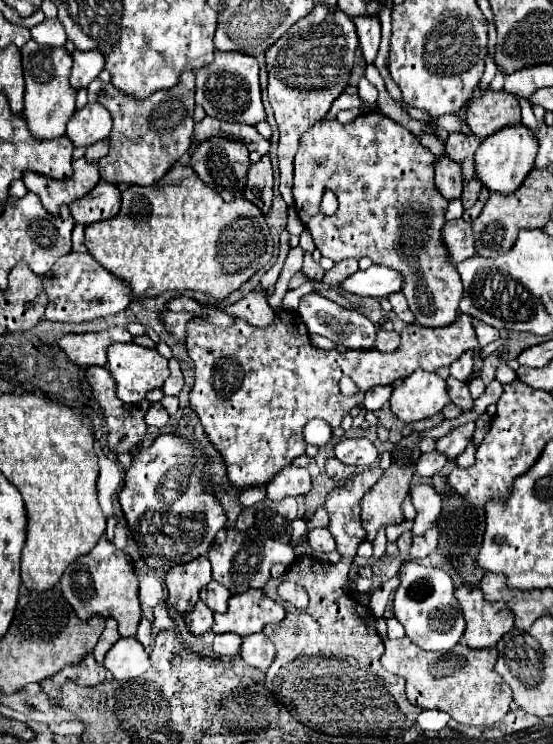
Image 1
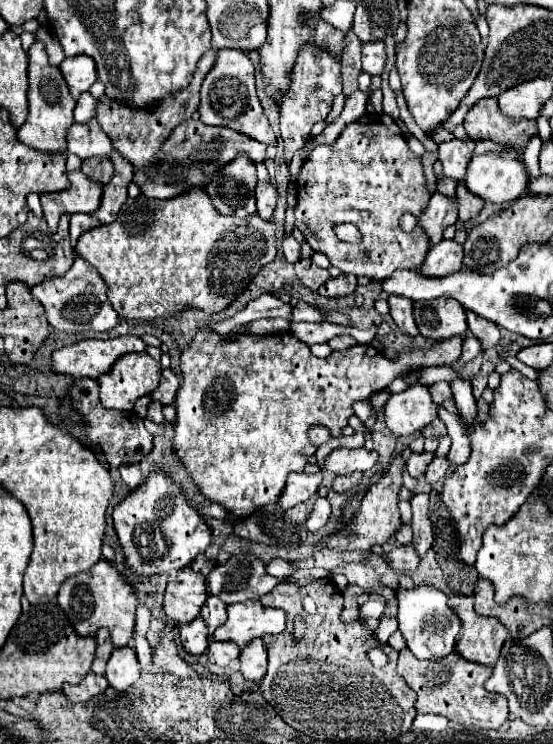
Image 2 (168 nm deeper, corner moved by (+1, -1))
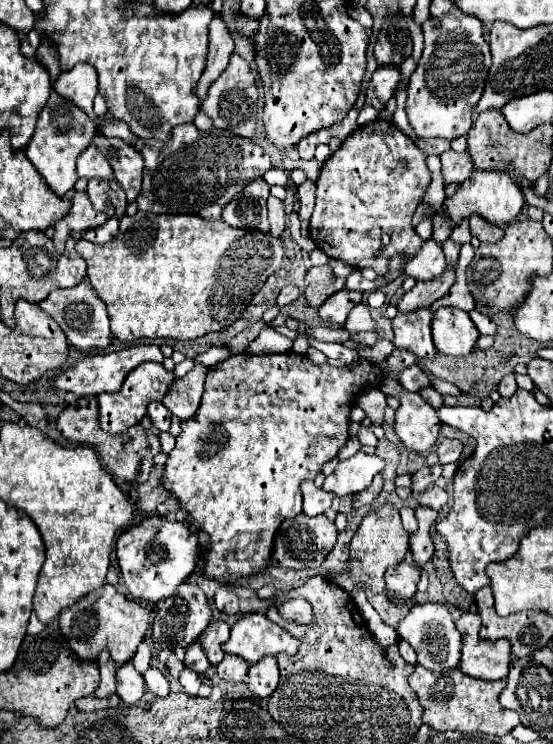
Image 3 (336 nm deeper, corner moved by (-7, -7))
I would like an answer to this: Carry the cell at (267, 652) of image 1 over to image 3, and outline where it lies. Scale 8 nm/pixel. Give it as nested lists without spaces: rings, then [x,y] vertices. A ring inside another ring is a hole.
[[[266,656],[266,660],[260,660],[258,664],[252,664],[248,670],[248,678],[246,678],[248,688],[260,696],[266,698],[274,692],[274,688],[278,686],[278,664],[274,656]]]

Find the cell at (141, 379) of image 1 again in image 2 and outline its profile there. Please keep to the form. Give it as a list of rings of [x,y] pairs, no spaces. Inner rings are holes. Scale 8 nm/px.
[[[148,352],[126,354],[110,374],[98,378],[100,404],[106,410],[132,410],[140,396],[148,396],[160,378],[160,362]]]

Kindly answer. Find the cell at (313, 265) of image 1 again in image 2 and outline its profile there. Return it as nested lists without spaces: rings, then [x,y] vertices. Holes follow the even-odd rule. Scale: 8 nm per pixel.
[[[306,258],[298,260],[298,262],[294,264],[294,270],[296,270],[296,276],[300,278],[300,282],[302,282],[306,288],[310,288],[312,292],[316,292],[326,280],[330,280],[328,270],[318,268],[312,260],[306,260]]]

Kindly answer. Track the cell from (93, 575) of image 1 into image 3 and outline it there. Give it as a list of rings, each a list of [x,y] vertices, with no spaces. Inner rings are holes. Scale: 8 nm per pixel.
[[[108,582],[102,588],[98,588],[98,592],[82,596],[78,604],[72,604],[70,608],[64,608],[60,612],[60,630],[68,638],[72,652],[76,652],[84,660],[98,658],[98,654],[104,648],[108,648],[112,660],[116,660],[116,664],[124,664],[134,656],[138,644],[146,636],[148,626],[150,626],[150,610],[126,598]]]

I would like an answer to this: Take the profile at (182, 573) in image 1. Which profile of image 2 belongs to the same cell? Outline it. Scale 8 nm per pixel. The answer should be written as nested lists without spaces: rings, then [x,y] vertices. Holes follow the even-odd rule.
[[[188,566],[186,570],[180,570],[172,582],[168,582],[162,608],[172,622],[182,626],[200,614],[206,598],[208,592],[204,576]]]

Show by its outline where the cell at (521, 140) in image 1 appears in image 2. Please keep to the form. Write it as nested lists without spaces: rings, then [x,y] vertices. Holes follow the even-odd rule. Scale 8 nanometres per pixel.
[[[510,148],[502,154],[472,156],[464,186],[482,200],[494,204],[508,204],[520,198],[526,190],[528,174],[524,162]]]

